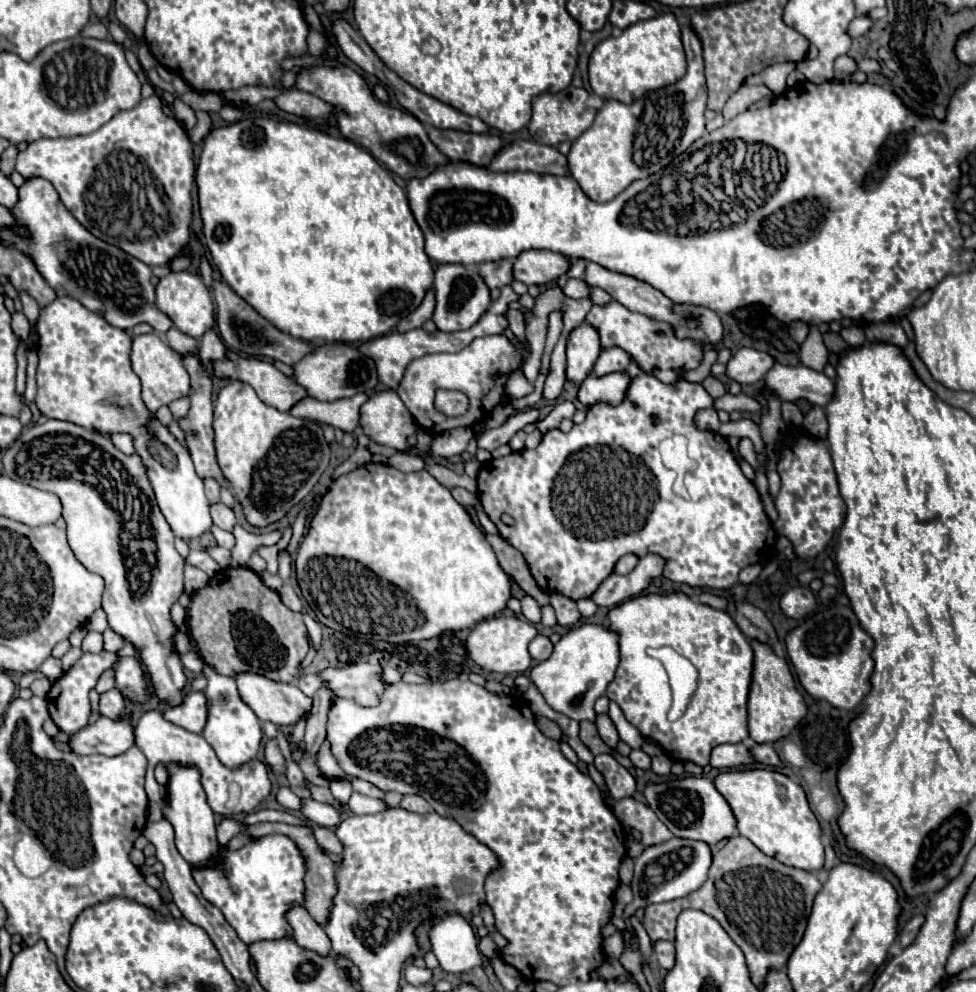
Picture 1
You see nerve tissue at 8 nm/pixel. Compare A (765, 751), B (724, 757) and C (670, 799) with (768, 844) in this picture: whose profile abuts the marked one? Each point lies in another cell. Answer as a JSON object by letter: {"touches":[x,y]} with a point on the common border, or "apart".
{"A":{"touches":[764,766]},"B":{"touches":[732,769]},"C":{"touches":[727,804]}}

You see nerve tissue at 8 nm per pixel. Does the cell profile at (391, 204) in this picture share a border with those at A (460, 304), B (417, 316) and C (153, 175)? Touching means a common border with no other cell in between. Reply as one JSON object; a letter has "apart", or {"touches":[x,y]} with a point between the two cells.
{"A":{"touches":[433,278]},"B":{"touches":[414,309]},"C":{"touches":[194,173]}}

